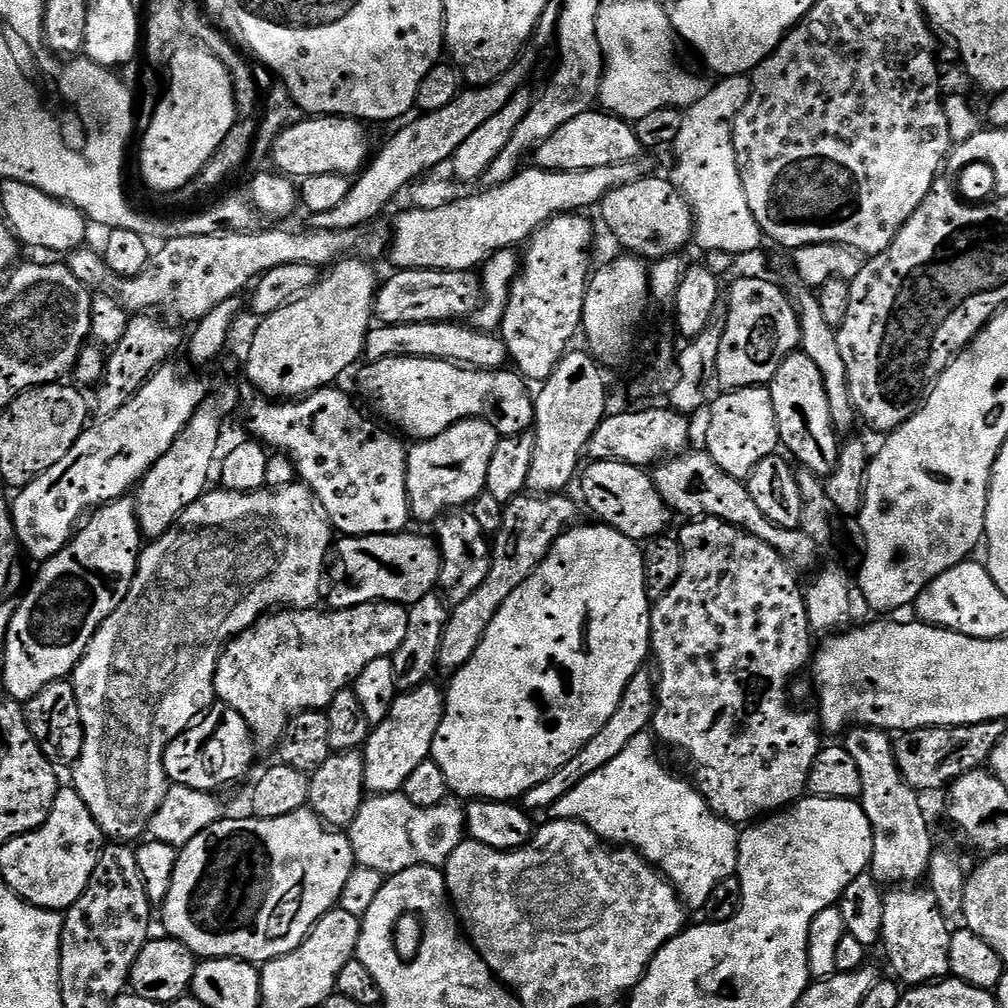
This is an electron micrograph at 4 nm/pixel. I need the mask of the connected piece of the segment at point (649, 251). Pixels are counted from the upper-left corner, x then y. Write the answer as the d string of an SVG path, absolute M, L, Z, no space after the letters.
M649 174L633 184L618 186L618 190L610 190L603 204L599 205L598 212L604 215L605 226L616 235L617 242L624 247L622 249L648 262L683 253L688 240L690 244L694 236L694 213L689 200L671 179L659 180L656 174Z

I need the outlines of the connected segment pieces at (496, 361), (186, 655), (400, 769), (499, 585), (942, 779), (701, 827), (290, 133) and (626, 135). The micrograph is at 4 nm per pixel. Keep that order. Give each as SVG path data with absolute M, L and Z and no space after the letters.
M418 322L417 324L380 324L368 331L363 355L369 361L385 360L395 356L426 358L427 360L451 360L453 364L485 370L500 370L509 363L510 353L507 344L496 332L481 332L475 326L464 322Z
M297 482L285 488L273 488L258 492L209 490L198 498L198 502L194 502L178 517L176 525L168 533L151 541L141 551L140 559L136 565L136 576L132 579L132 585L124 601L120 603L118 610L114 610L114 614L110 614L110 618L106 618L106 622L102 622L102 626L94 634L86 654L80 659L70 677L72 689L78 698L78 710L82 714L82 726L84 727L82 754L71 769L73 772L70 784L86 802L86 806L94 814L94 820L98 822L109 841L136 842L141 839L140 835L144 836L149 831L151 819L160 810L170 787L170 781L164 769L166 750L170 746L170 742L174 742L174 738L178 738L186 729L191 728L213 704L217 703L216 667L225 646L234 637L241 636L247 628L253 628L262 616L269 615L281 606L315 609L319 605L316 603L322 600L322 589L326 584L324 563L327 560L329 563L330 553L334 548L332 536L334 537L334 529L328 520L326 510L320 505L318 498L308 489L307 484Z
M436 682L397 695L394 706L390 706L390 714L386 714L381 724L373 727L372 735L362 749L366 766L366 789L369 793L399 793L406 778L410 778L410 774L423 760L431 757L434 734L438 734L438 726L444 717L445 699L445 693Z
M521 494L514 497L509 504L503 505L504 517L501 528L491 537L490 547L492 561L490 574L486 574L486 582L466 598L466 602L455 605L449 611L446 630L442 634L442 646L438 661L439 671L455 674L459 668L466 666L478 650L486 630L490 630L490 622L494 622L494 614L526 582L528 575L542 563L552 548L552 543L564 531L577 523L576 504L568 494L554 496L538 496Z
M987 720L957 728L919 728L901 732L894 740L894 758L902 778L921 794L947 789L962 774L983 769L991 761L994 746L1006 735L1003 720Z
M651 731L638 734L638 738L633 738L618 758L606 762L602 770L594 770L594 774L582 778L574 790L562 794L562 798L554 802L550 816L554 820L577 820L613 846L627 845L636 849L649 864L664 873L689 909L700 910L704 907L708 892L714 890L718 882L736 875L740 832L737 825L722 819L689 781L687 784L674 773L667 772L656 757L656 748L658 744Z
M312 116L311 118L297 119L295 124L289 124L284 132L272 144L272 160L277 169L289 178L307 178L309 176L347 176L359 173L369 159L368 144L364 139L368 132L359 120L342 116Z
M603 110L580 114L555 132L546 142L537 146L534 153L535 167L548 172L566 170L594 170L594 166L614 166L618 162L639 160L642 145L635 127L620 116Z

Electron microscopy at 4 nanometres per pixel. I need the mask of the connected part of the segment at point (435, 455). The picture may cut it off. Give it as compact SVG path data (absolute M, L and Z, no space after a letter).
M483 418L451 424L432 440L421 440L408 448L408 501L412 520L435 522L441 516L471 505L486 491L486 470L502 439L491 422Z

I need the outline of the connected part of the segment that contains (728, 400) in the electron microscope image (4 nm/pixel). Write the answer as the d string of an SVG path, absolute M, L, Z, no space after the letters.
M757 386L725 391L711 403L708 413L708 429L704 432L703 447L710 458L714 458L714 462L718 462L718 466L722 466L726 474L730 474L730 478L747 481L754 466L758 466L762 458L777 455L781 442L771 387Z

